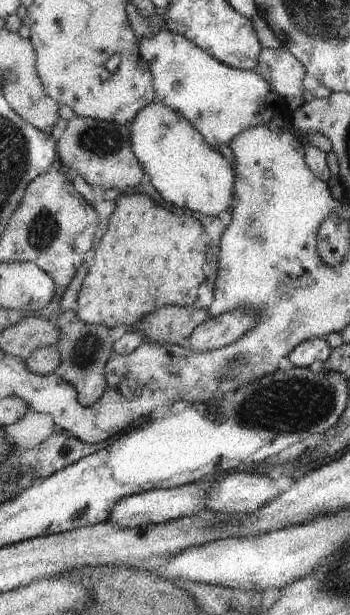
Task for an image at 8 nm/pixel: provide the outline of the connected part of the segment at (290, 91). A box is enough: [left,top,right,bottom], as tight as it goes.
[256,45,307,109]

